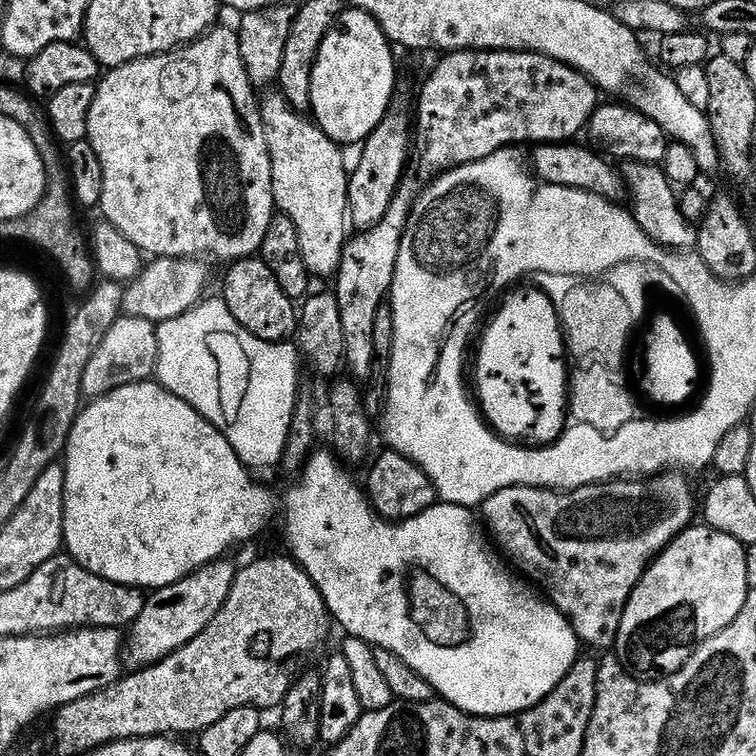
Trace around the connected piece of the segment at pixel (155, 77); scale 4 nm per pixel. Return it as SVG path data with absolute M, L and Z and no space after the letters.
M212 26L204 33L203 36L197 36L195 40L179 47L172 49L171 52L158 52L154 56L140 56L137 60L128 60L124 64L118 65L116 68L108 68L103 73L102 79L95 85L96 93L94 94L94 102L90 106L90 116L88 118L88 134L86 139L94 146L94 154L98 154L98 162L102 166L102 194L98 205L99 211L104 211L103 219L109 224L113 224L119 232L126 238L130 238L130 242L134 242L134 246L138 246L141 253L147 254L149 257L157 256L191 256L204 254L200 252L209 252L212 256L217 256L223 262L231 262L233 260L243 260L246 256L255 256L260 251L262 242L266 236L266 230L276 208L276 199L272 193L272 163L270 162L270 154L266 146L266 134L264 133L264 123L260 117L260 105L258 103L258 92L254 89L254 82L248 76L248 68L244 65L244 59L240 53L240 37L237 29L220 28L221 26Z

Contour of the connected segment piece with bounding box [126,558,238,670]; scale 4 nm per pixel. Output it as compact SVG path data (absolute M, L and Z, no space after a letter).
M219 558L211 563L203 564L188 575L176 580L173 584L168 584L164 588L157 588L144 601L144 609L142 614L138 614L138 618L132 621L130 631L126 636L126 660L132 663L133 669L139 670L148 668L152 664L158 664L165 660L171 652L177 652L184 644L189 642L202 631L207 624L216 616L216 612L224 604L226 598L232 589L232 583L236 577L237 565L232 565L228 558Z

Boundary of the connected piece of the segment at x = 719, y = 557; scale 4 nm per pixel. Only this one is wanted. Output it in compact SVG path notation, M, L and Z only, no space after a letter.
M689 526L677 534L649 563L622 610L614 652L620 663L633 673L667 674L676 671L688 659L693 645L730 626L730 622L734 622L742 612L742 606L746 606L750 591L746 576L746 545L738 542L738 538L730 538L730 534L707 526L696 527Z

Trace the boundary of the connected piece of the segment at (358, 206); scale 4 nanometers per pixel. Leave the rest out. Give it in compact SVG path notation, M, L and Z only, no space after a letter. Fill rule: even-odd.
M393 99L384 120L362 142L360 157L348 173L348 215L357 229L372 228L386 214L400 184L402 154L410 142L410 104ZM400 184L400 185L399 185Z

